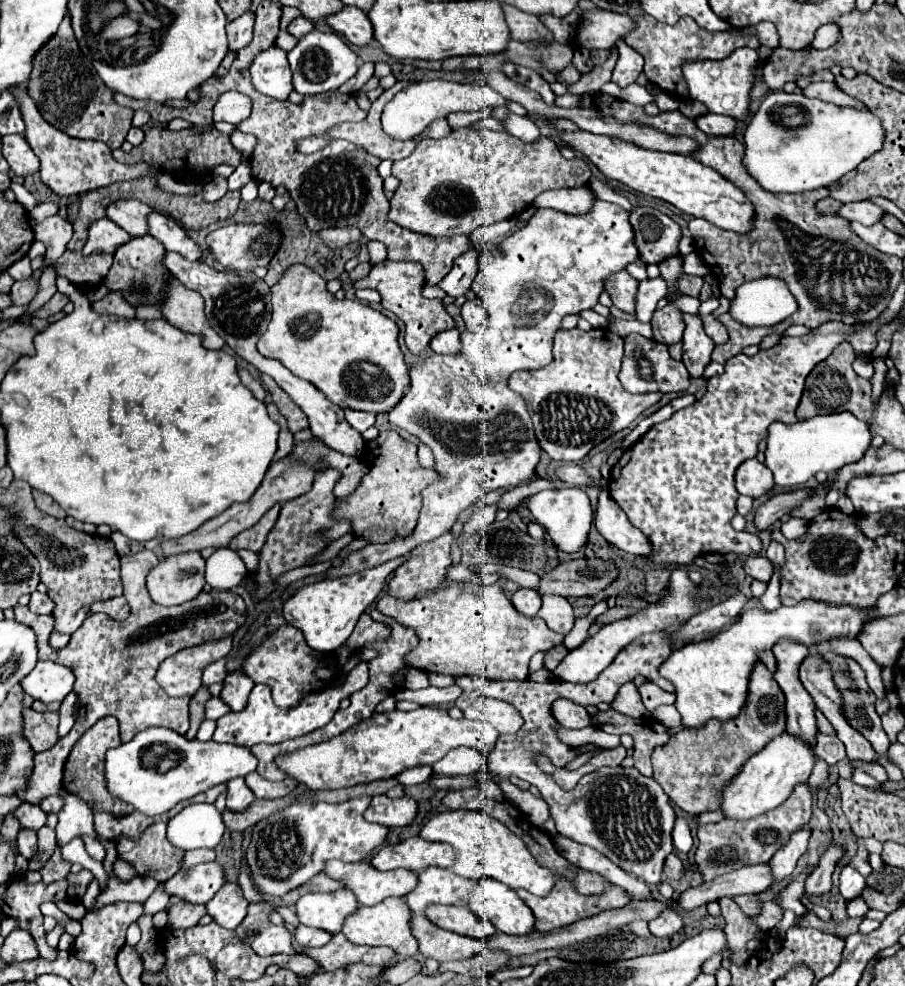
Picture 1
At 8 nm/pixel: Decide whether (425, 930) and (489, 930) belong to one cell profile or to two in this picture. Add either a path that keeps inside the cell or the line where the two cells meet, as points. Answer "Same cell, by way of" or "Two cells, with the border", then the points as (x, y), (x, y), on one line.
Two cells, with the border (424, 914), (430, 922), (439, 926), (442, 930), (484, 941)

